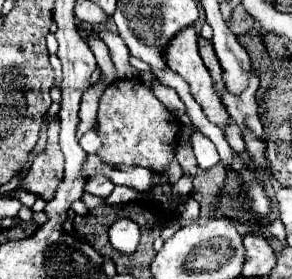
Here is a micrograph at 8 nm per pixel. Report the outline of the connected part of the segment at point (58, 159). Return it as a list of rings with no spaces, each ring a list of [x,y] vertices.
[[[54,118],[48,124],[46,150],[42,150],[38,156],[34,156],[28,174],[24,176],[24,180],[18,182],[18,188],[32,192],[46,202],[50,202],[54,198],[54,192],[64,178],[64,154],[60,150],[58,132],[60,132],[60,122],[58,122],[58,118]]]

